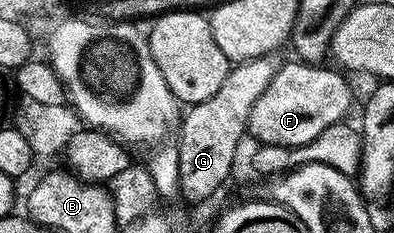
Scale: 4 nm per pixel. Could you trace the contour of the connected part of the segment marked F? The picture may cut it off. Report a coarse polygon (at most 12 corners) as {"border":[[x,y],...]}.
{"border":[[283,61],[249,137],[302,146],[354,106],[345,73]]}

